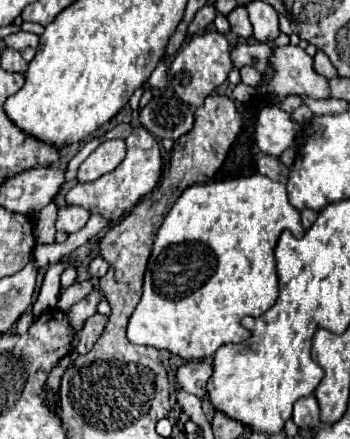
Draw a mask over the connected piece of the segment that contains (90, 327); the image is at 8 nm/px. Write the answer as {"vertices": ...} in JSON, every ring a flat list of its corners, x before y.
{"vertices":[[95,314,85,322,83,330,77,334,79,336,79,344,77,344,79,354,87,354,93,348,93,344,105,330,105,324,107,324,107,316,101,316,101,314]]}

